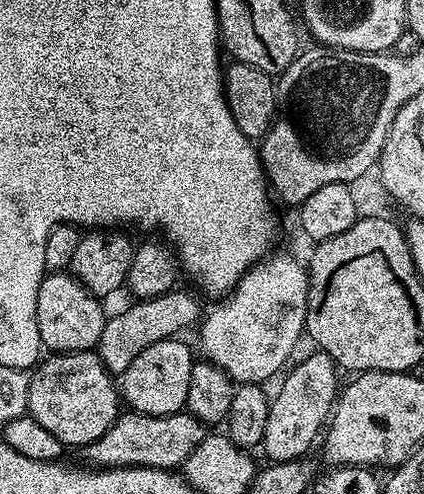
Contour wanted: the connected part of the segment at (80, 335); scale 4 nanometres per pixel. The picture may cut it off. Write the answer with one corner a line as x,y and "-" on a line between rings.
50,273
42,280
40,293
32,312
32,323
40,329
42,346
50,353
67,351
94,351
100,333
108,318
102,312
99,296
92,294
85,285
69,273

